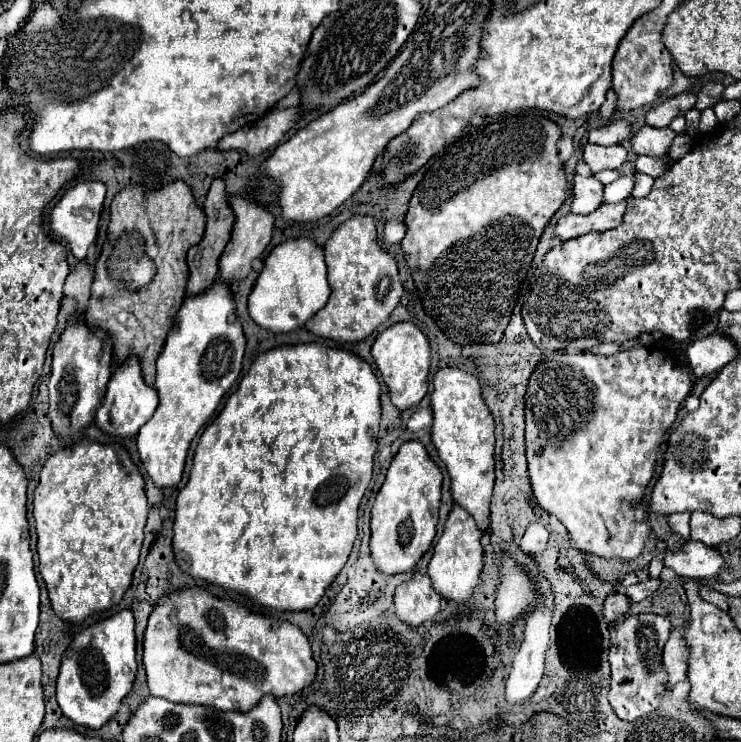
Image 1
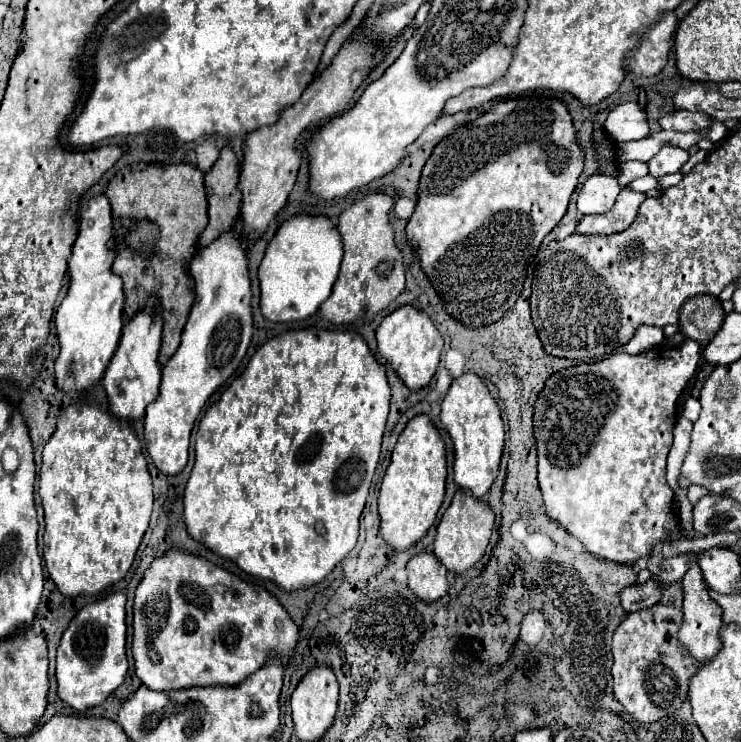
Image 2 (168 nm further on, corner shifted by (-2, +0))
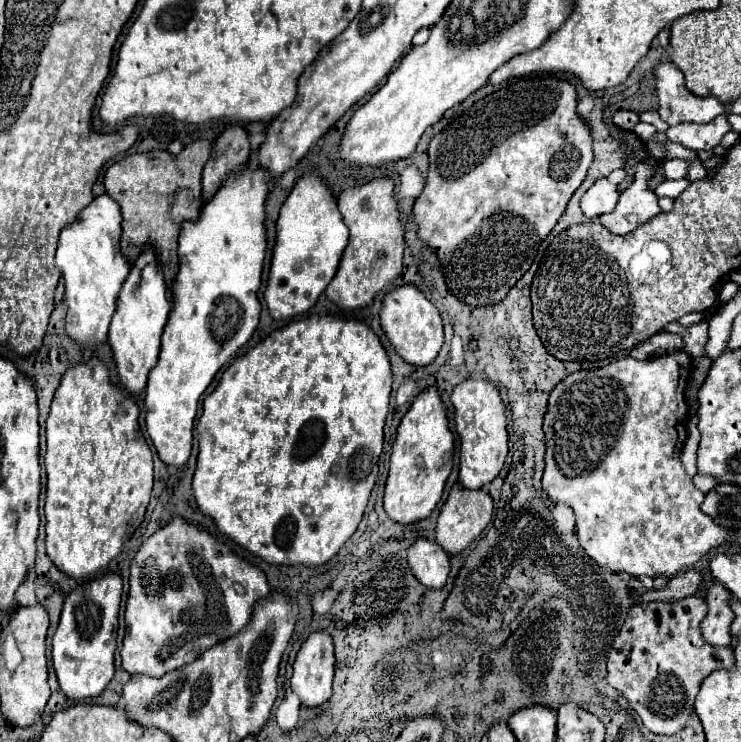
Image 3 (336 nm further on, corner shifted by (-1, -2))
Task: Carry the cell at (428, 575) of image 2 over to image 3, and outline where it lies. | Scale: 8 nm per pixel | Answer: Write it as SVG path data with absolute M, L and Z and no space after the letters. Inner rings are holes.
M420 538L408 548L408 564L414 572L414 576L428 588L442 588L450 564L448 564L448 554L432 540Z

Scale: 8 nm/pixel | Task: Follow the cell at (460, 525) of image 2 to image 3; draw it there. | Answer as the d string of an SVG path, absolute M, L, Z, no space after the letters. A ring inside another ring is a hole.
M456 482L450 490L450 496L446 504L440 510L438 524L436 524L436 542L448 552L448 554L460 554L464 548L470 546L472 540L476 540L482 530L492 520L492 498L484 490L470 490L464 488L460 482Z

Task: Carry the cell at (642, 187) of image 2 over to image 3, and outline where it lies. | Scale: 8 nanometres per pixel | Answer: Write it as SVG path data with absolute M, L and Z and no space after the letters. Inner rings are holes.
M682 178L682 180L666 180L656 188L658 196L670 196L670 198L678 198L686 188L690 186L690 180Z

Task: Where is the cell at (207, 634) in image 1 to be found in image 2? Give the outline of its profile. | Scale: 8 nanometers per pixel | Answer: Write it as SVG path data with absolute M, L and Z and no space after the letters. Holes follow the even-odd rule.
M177 548L169 550L165 556L157 558L151 568L145 572L145 578L141 580L141 584L137 586L135 592L135 608L133 608L133 658L135 658L135 674L139 676L139 680L155 692L171 692L171 690L185 690L185 688L203 688L203 686L223 686L223 688L233 688L241 682L245 682L253 672L257 672L259 668L263 668L271 658L279 658L283 666L287 666L293 656L295 656L295 648L299 644L299 626L291 620L289 612L277 602L275 596L271 596L263 586L253 584L253 582L245 582L233 574L229 574L225 568L213 566L207 560L199 560L195 556L189 556Z

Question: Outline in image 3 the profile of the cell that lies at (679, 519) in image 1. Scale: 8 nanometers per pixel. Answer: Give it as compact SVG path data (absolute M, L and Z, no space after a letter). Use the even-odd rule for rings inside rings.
M694 474L694 486L698 488L698 490L702 490L704 494L706 492L710 492L718 482L716 482L716 478L712 478L712 476L704 476L704 474Z

